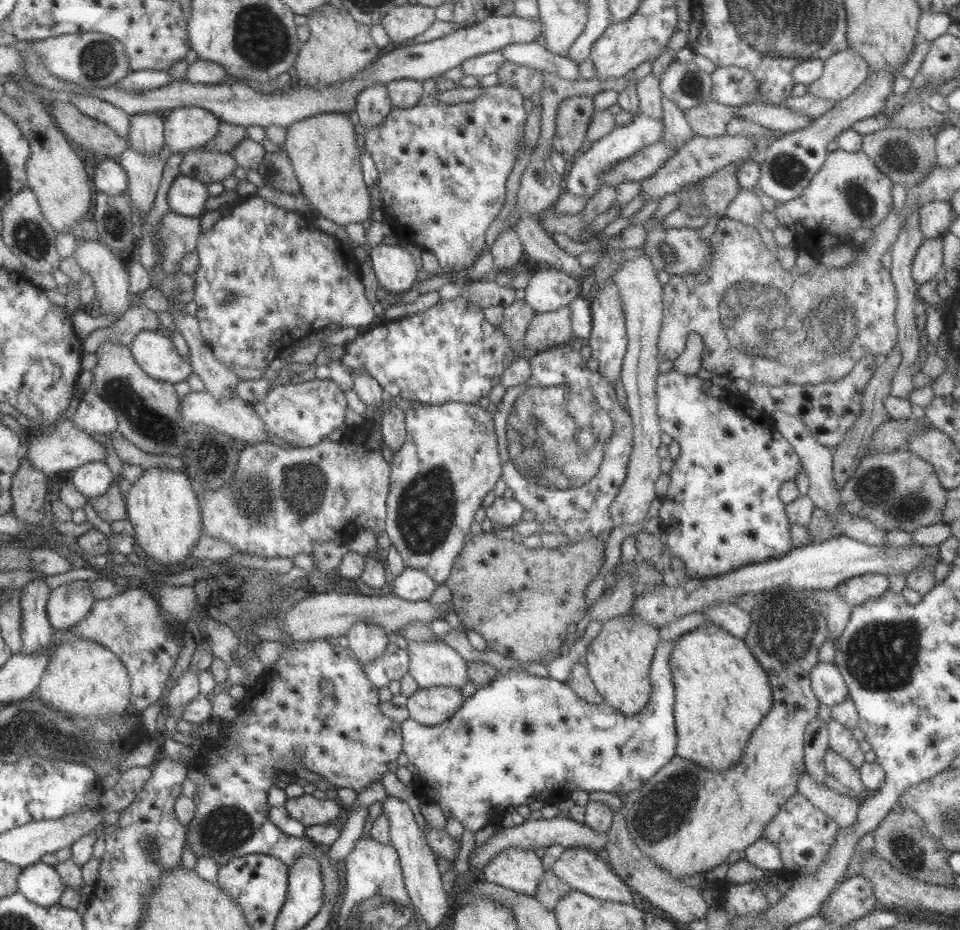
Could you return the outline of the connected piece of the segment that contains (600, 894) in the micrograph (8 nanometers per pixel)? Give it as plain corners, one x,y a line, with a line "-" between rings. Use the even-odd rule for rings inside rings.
570,847
560,855
552,868
546,869
554,873
560,880
568,883
576,891
584,892
588,896
605,900
616,901
624,904
634,904
632,891
628,885
613,872
606,862
605,856
599,851
594,851
586,847

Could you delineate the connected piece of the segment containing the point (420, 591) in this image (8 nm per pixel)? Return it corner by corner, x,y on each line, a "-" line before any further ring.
407,566
391,583
389,592
396,597
417,602
429,600
438,584
419,567

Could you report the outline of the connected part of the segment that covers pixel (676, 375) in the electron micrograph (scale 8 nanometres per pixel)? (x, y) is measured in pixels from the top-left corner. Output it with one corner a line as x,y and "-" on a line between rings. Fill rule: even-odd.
675,368
667,373
659,373
656,385
656,396
658,396
657,413
659,425
663,433
669,434
673,440
679,443
681,457
674,460
674,465
669,471
671,481
667,494
661,497
661,507
659,509
660,525
668,533
666,541
667,548
674,558
680,558
684,562
683,575
687,577
702,576
712,577
729,573
736,570
743,564
749,562
759,563
762,560
770,559
775,554
785,554
793,548
793,538
790,534
791,522
785,511
785,504
779,495
780,487
790,479
795,480
796,474
800,470
801,458
797,455
794,447
786,440
785,436
776,428
775,420
766,411
754,408
752,402
744,396
734,394
732,391
720,388
709,379
700,379
697,375
686,375
678,372

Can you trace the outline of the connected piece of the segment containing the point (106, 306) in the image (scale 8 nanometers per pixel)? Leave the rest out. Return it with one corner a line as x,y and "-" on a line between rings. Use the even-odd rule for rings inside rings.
84,240
84,244
76,246
74,258
83,272
88,273
94,281
95,297
100,304
100,316
108,314
119,318
132,306
133,295
129,291
129,274
124,269
121,254
115,253
100,241

